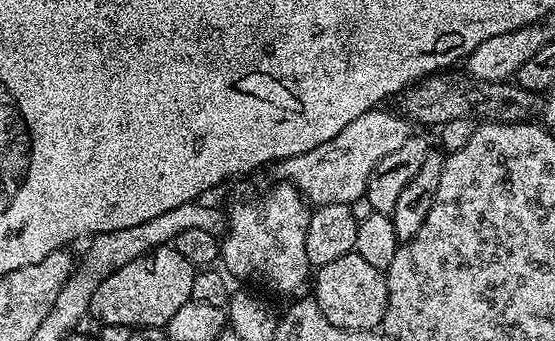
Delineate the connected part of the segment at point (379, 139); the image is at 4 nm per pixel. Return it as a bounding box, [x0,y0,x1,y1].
[282,109,413,207]

